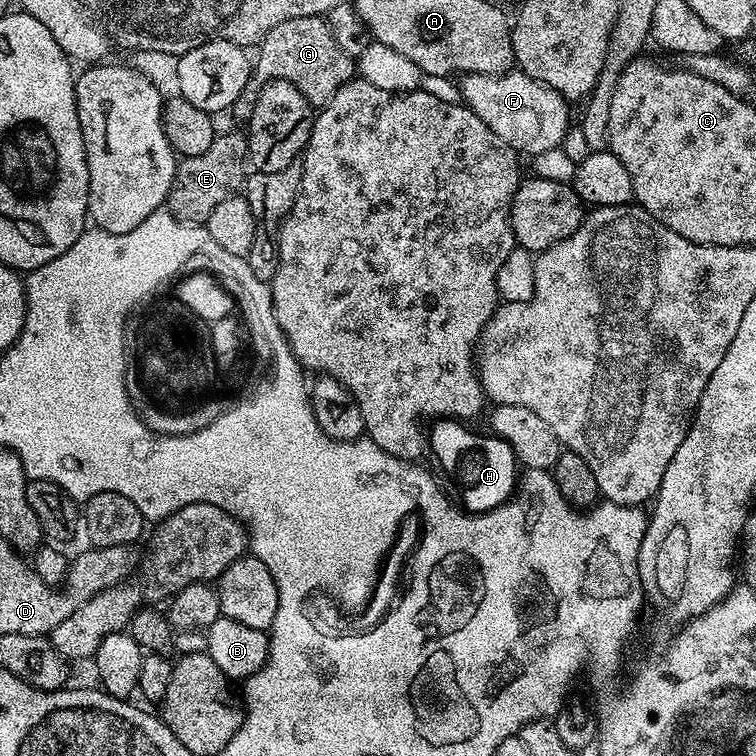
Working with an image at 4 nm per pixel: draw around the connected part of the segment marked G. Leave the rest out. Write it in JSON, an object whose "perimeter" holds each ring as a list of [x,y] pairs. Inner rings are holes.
{"perimeter":[[[299,16],[290,18],[286,22],[278,22],[278,26],[271,28],[260,41],[258,51],[260,51],[260,57],[257,60],[255,57],[248,73],[246,86],[242,90],[242,94],[238,94],[238,98],[230,109],[230,115],[240,122],[247,122],[251,117],[254,104],[259,100],[260,91],[272,80],[285,80],[299,86],[312,84],[311,103],[323,106],[330,102],[330,98],[334,98],[334,94],[338,94],[338,90],[342,90],[342,86],[346,86],[357,75],[357,61],[350,54],[346,54],[346,50],[342,50],[342,46],[338,46],[338,42],[334,42],[334,34],[330,34],[330,26],[324,16]]]}

